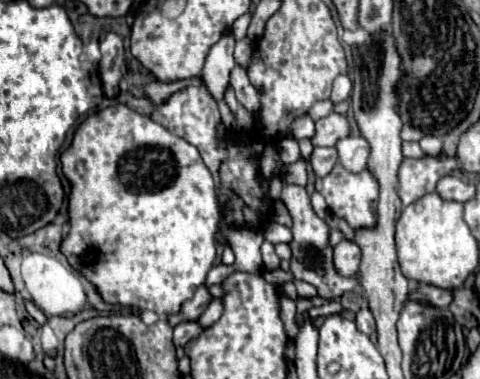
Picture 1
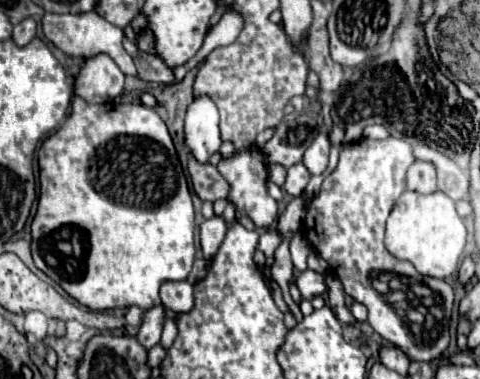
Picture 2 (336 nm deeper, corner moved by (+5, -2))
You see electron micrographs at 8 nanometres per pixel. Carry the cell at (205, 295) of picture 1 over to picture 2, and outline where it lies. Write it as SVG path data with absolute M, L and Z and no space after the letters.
M165 306L159 308L151 308L151 312L145 312L145 318L141 322L139 328L139 342L149 350L155 344L159 344L161 340L161 330L163 330L163 322L165 322Z

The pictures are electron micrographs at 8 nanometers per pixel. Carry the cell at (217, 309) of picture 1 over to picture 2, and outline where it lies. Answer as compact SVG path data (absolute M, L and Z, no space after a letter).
M167 320L165 322L165 328L163 328L163 338L161 338L161 344L165 348L169 348L177 338L177 324L173 320Z

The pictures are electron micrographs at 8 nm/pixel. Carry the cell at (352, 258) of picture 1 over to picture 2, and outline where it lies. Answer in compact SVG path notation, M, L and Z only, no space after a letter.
M305 270L305 272L301 272L301 274L297 276L295 284L297 284L297 288L299 288L299 292L303 294L305 300L311 300L311 298L315 298L315 296L323 296L325 290L327 290L323 274L319 274L319 272L315 272L315 270Z

